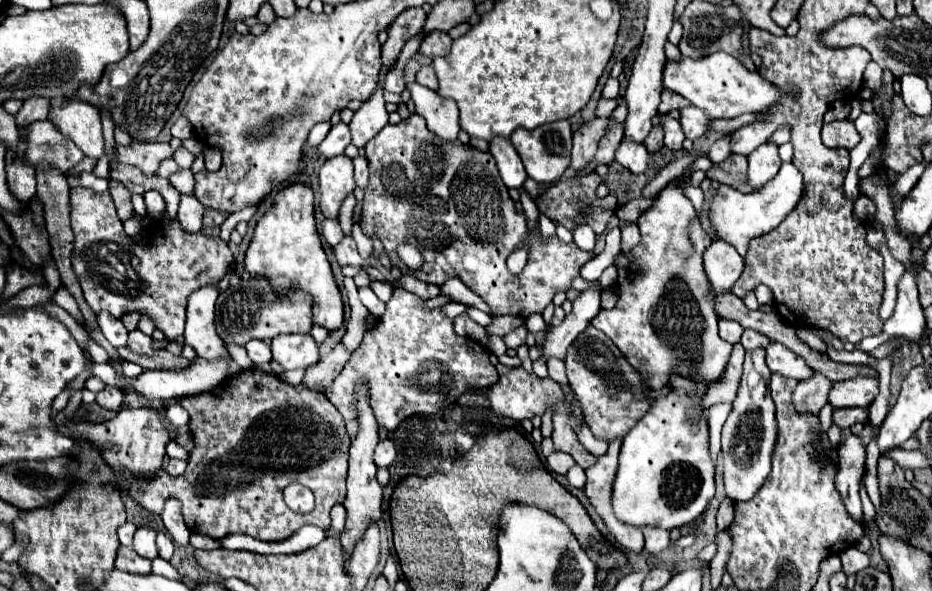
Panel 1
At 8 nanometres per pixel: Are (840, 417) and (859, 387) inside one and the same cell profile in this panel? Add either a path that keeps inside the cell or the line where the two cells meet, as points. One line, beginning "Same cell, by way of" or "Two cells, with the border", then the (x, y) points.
Two cells, with the border (836, 409), (852, 407), (868, 408)

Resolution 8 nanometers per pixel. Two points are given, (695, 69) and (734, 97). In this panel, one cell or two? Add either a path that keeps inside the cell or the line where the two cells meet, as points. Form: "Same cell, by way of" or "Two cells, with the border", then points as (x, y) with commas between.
Same cell, by way of (725, 94)

